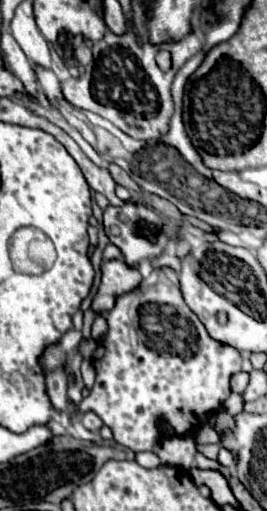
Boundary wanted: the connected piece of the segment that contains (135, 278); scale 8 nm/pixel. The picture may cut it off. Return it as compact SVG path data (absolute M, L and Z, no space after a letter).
M123 259L105 261L101 267L101 285L93 299L93 311L105 313L111 311L117 297L123 293L129 293L141 283L141 273L137 267L127 265Z

